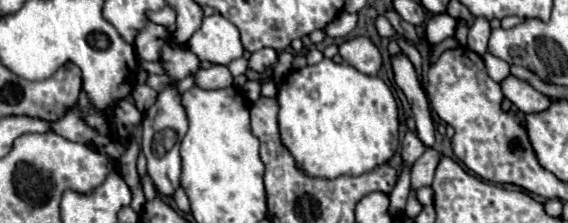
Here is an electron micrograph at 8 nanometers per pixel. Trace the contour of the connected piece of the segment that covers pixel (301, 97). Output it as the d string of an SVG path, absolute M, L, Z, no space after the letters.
M324 58L320 64L304 66L286 74L286 78L278 86L276 100L280 104L280 140L306 176L326 180L334 180L340 176L360 176L364 172L372 172L372 168L380 164L386 164L396 152L392 148L392 142L398 142L398 106L392 90L378 76L368 76L348 64L336 64L334 60Z

